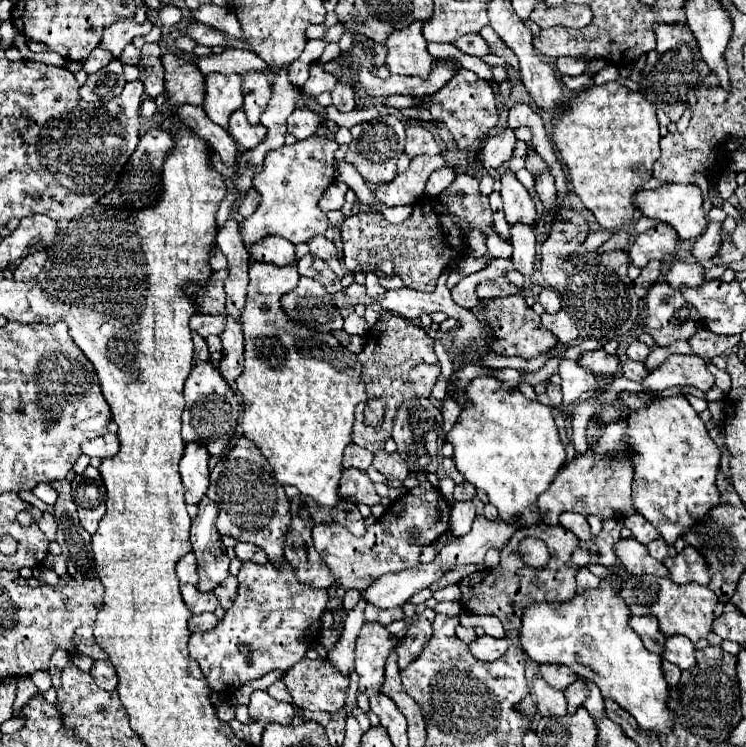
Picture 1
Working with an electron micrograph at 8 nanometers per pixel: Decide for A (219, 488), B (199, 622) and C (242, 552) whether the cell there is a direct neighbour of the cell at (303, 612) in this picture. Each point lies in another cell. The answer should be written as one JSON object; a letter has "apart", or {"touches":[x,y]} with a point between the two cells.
{"A":{"touches":[275,566]},"B":{"touches":[206,629]},"C":{"touches":[256,561]}}

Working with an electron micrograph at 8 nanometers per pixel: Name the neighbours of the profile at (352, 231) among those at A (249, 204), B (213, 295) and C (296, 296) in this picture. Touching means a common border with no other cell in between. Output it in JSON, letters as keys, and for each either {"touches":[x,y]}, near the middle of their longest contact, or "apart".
{"A":"apart","B":"apart","C":"apart"}

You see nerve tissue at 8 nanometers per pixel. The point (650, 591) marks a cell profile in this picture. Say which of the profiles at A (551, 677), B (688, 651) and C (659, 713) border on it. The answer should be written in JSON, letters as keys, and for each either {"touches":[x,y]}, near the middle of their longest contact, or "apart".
{"A":"apart","B":{"touches":[683,635]},"C":{"touches":[622,599]}}

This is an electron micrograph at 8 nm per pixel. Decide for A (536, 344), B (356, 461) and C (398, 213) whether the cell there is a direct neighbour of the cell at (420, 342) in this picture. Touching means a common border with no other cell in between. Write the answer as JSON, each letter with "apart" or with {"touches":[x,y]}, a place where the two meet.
{"A":"apart","B":{"touches":[363,447]},"C":"apart"}

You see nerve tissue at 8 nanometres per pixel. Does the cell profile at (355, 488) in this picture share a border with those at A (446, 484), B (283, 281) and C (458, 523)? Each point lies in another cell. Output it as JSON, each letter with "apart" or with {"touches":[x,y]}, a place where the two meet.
{"A":"apart","B":{"touches":[338,485]},"C":"apart"}

